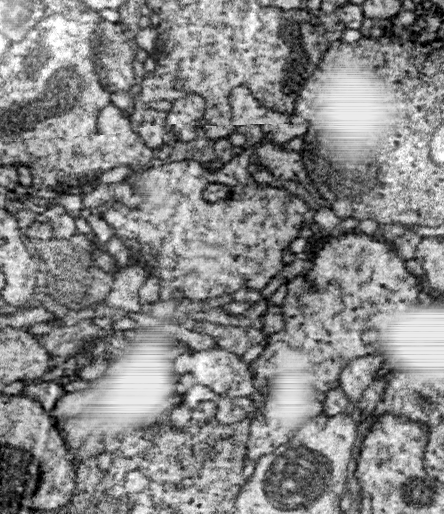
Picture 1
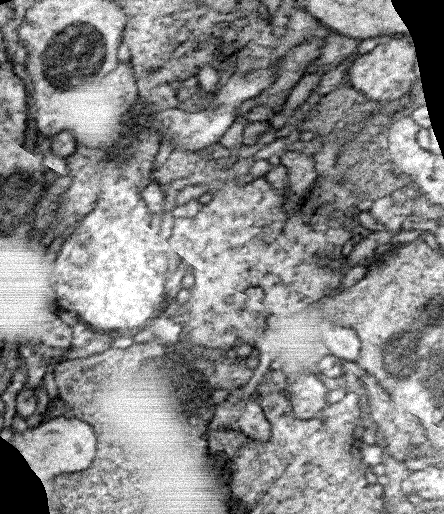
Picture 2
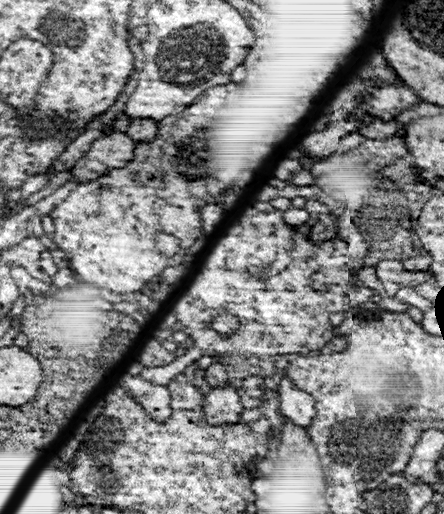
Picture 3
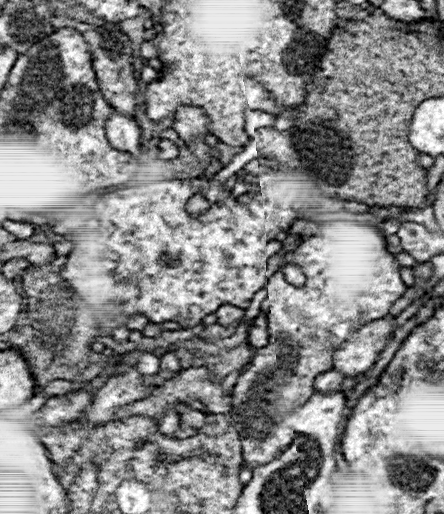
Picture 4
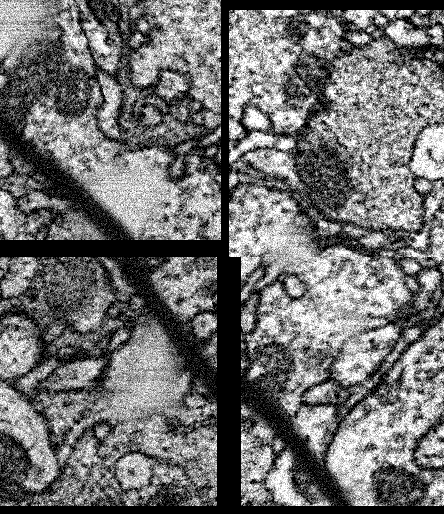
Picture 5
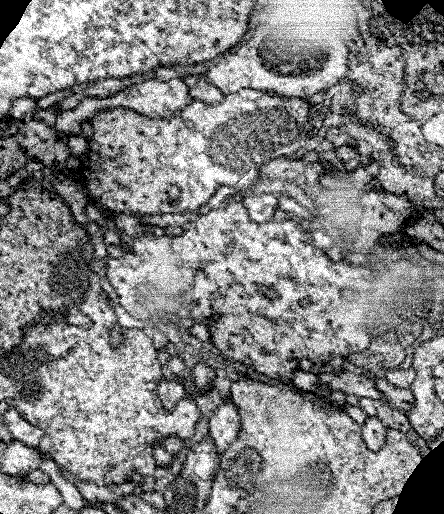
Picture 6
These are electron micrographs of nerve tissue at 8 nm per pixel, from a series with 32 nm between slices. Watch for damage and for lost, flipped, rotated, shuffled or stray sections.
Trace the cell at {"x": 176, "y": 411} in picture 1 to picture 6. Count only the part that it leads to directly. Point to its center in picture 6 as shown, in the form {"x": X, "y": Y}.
{"x": 359, "y": 177}

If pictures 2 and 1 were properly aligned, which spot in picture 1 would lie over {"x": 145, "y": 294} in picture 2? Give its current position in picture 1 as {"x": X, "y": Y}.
{"x": 333, "y": 262}

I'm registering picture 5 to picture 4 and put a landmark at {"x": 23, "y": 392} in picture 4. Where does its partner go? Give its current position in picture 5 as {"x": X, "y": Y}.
{"x": 31, "y": 360}

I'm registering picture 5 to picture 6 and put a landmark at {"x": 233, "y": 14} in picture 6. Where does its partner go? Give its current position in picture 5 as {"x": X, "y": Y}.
{"x": 346, "y": 472}

